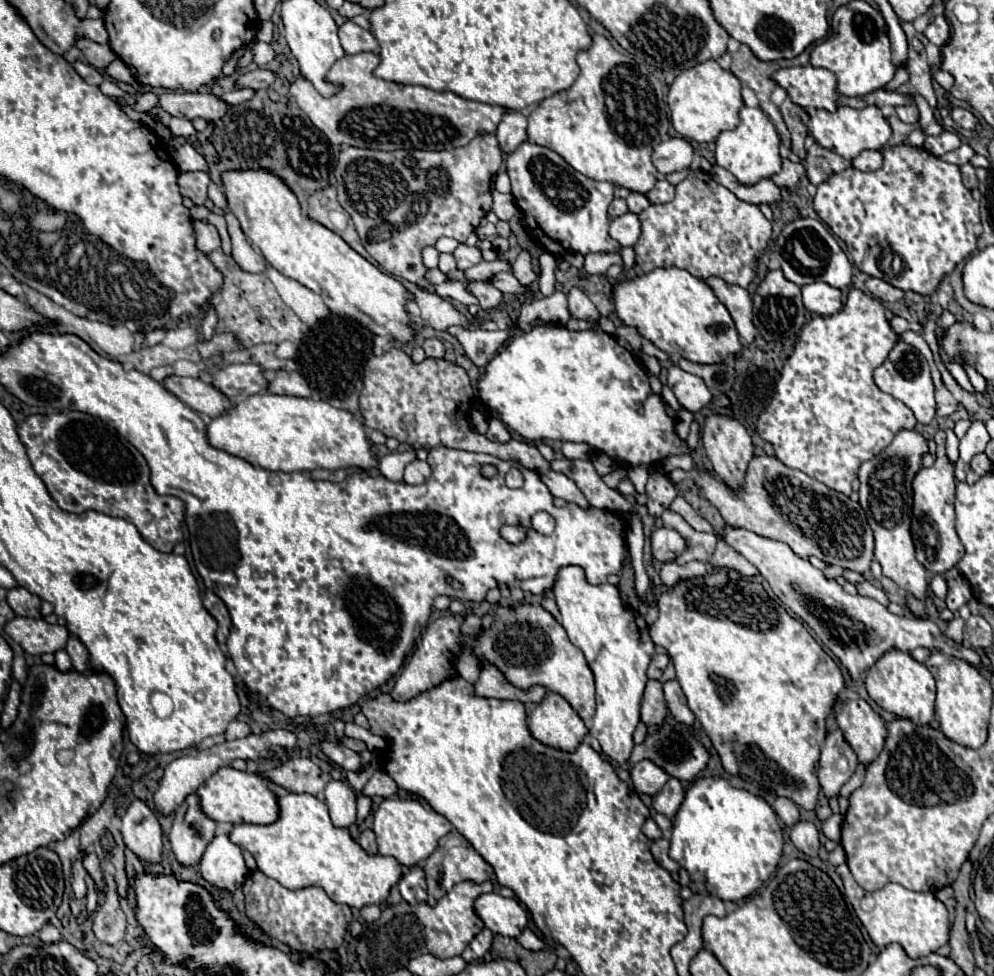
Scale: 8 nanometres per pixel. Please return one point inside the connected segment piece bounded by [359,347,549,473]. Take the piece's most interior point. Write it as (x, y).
(423, 404)

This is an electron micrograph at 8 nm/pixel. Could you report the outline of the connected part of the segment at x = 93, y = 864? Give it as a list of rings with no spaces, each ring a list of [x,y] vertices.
[[[93,851],[91,853],[85,853],[83,855],[83,867],[93,877],[97,893],[101,893],[103,887],[105,887],[105,881],[103,881],[103,869],[101,869],[101,861],[99,861],[97,853],[93,853]]]

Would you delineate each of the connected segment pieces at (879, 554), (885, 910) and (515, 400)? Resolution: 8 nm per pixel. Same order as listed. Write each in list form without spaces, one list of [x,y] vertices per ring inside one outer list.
[[[901,429],[885,451],[881,451],[871,461],[865,461],[859,469],[859,503],[867,515],[867,521],[875,533],[875,559],[881,563],[885,577],[897,583],[897,587],[913,595],[919,601],[925,601],[927,595],[927,571],[915,559],[915,547],[909,533],[911,509],[913,509],[913,477],[921,469],[921,455],[927,453],[927,441],[909,429]]]
[[[839,865],[837,873],[843,879],[847,899],[853,905],[857,918],[879,949],[895,941],[905,949],[905,953],[911,959],[919,959],[919,957],[927,957],[929,953],[935,953],[941,945],[947,945],[949,927],[951,927],[949,913],[947,907],[933,893],[909,891],[897,883],[887,883],[883,889],[869,893],[855,883],[847,865]]]
[[[537,325],[533,331],[529,333],[523,333],[519,337],[515,337],[507,347],[505,351],[497,353],[487,365],[485,365],[485,371],[483,375],[479,377],[477,381],[477,389],[479,389],[479,397],[499,415],[499,419],[511,429],[511,431],[517,431],[521,437],[529,439],[529,441],[545,441],[545,439],[553,439],[553,441],[585,441],[587,445],[591,445],[597,453],[605,453],[609,455],[613,461],[617,463],[623,463],[623,465],[631,465],[631,467],[637,467],[641,463],[657,463],[661,461],[663,457],[669,457],[669,455],[675,455],[675,453],[687,453],[687,445],[685,441],[679,439],[677,431],[675,431],[675,421],[671,417],[667,417],[665,413],[665,407],[661,403],[661,399],[651,391],[649,387],[649,377],[645,373],[645,369],[641,369],[641,365],[637,363],[635,355],[631,351],[627,351],[625,347],[621,347],[613,335],[609,333],[601,333],[601,329],[587,329],[587,331],[569,331],[567,327],[557,327],[557,325]]]

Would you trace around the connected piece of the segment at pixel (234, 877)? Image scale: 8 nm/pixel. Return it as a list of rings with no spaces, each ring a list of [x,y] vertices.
[[[215,835],[199,867],[203,879],[209,885],[229,893],[235,893],[243,885],[245,875],[249,873],[241,855],[241,847],[231,843],[227,835]]]

